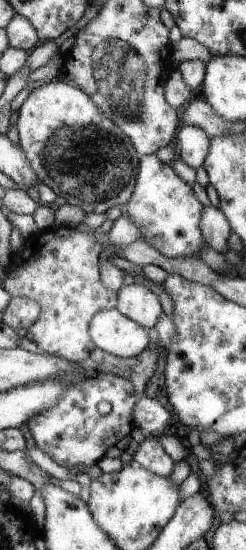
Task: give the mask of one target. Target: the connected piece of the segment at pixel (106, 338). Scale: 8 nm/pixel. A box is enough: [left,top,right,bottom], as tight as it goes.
[90,307,149,358]

